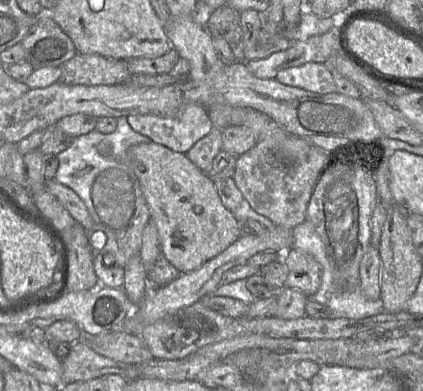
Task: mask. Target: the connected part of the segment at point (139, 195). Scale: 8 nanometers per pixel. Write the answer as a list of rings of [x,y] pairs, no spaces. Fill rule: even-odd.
[[[120,116],[117,118],[117,127],[112,133],[104,134],[94,129],[75,137],[69,147],[57,155],[59,167],[54,179],[79,195],[93,219],[93,227],[88,231],[93,258],[94,254],[112,253],[115,264],[124,268],[127,261],[140,252],[142,233],[151,218],[140,183],[128,160],[127,151],[133,145],[150,141],[148,137],[136,132],[129,125],[126,116]]]

